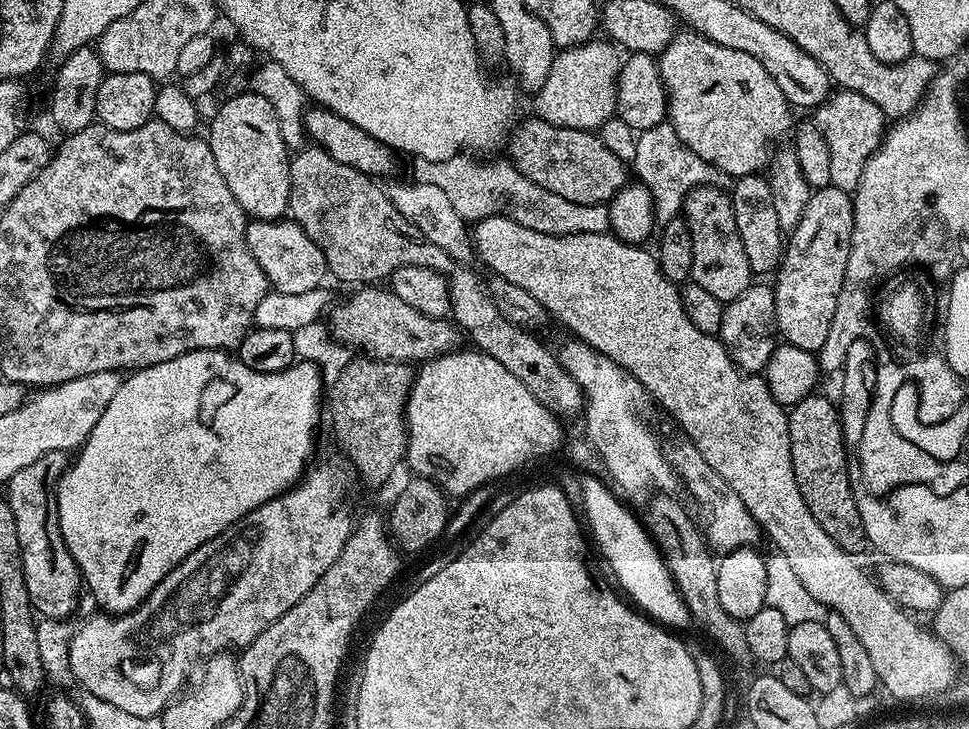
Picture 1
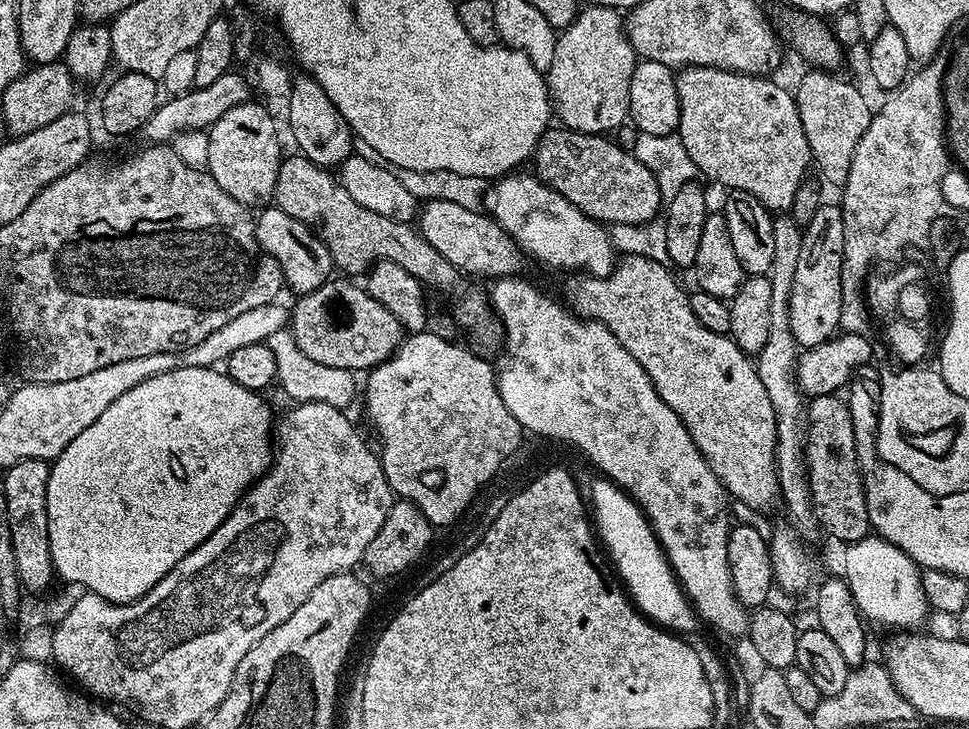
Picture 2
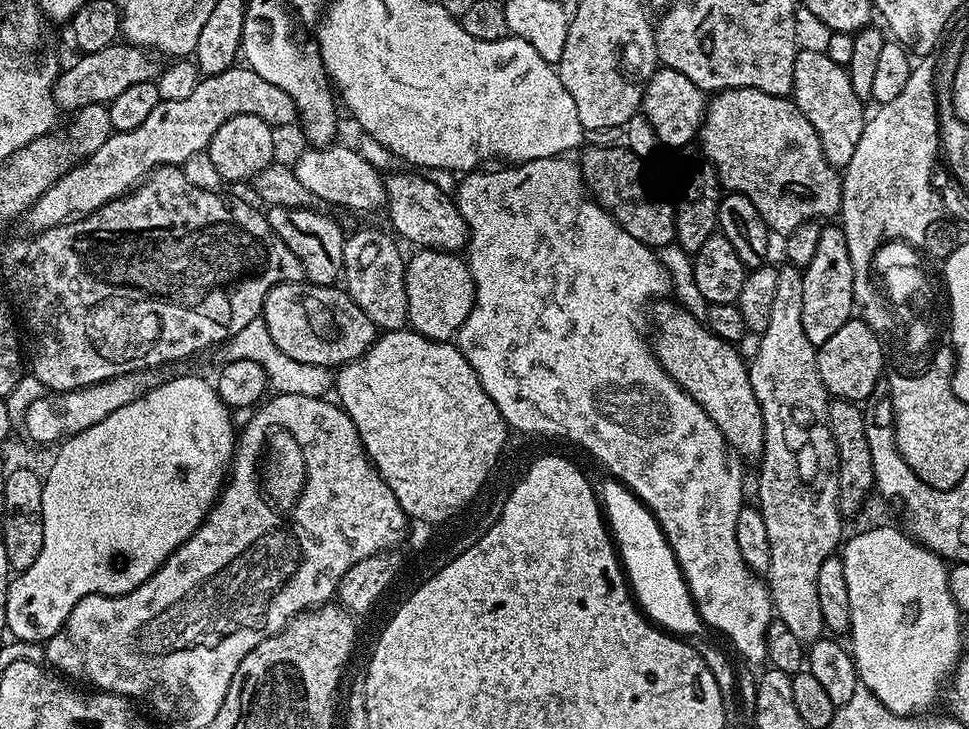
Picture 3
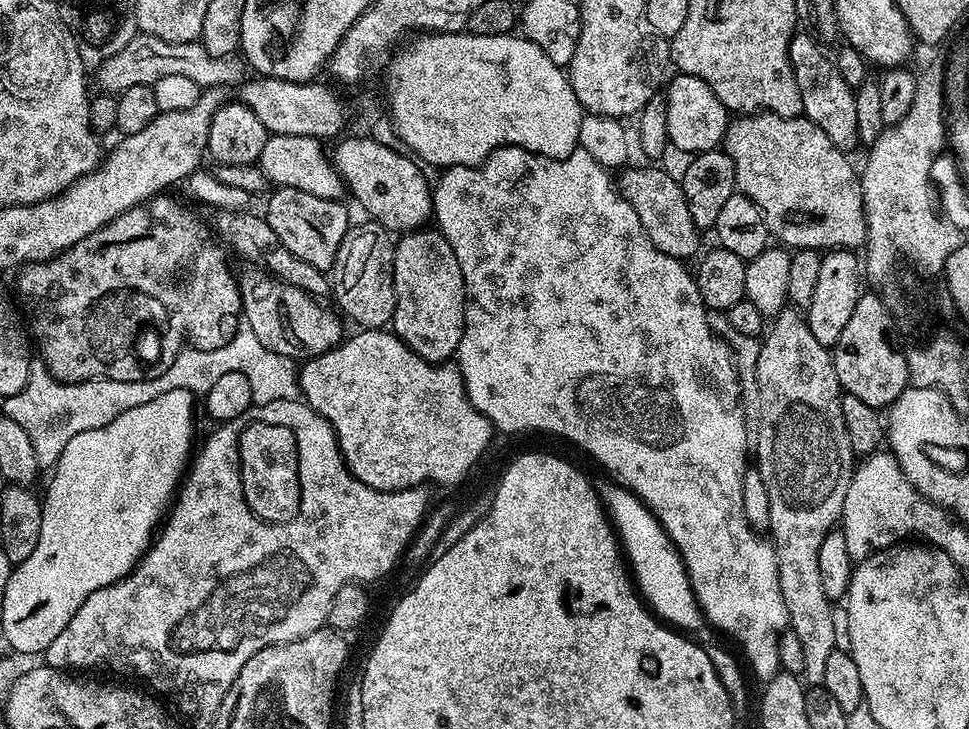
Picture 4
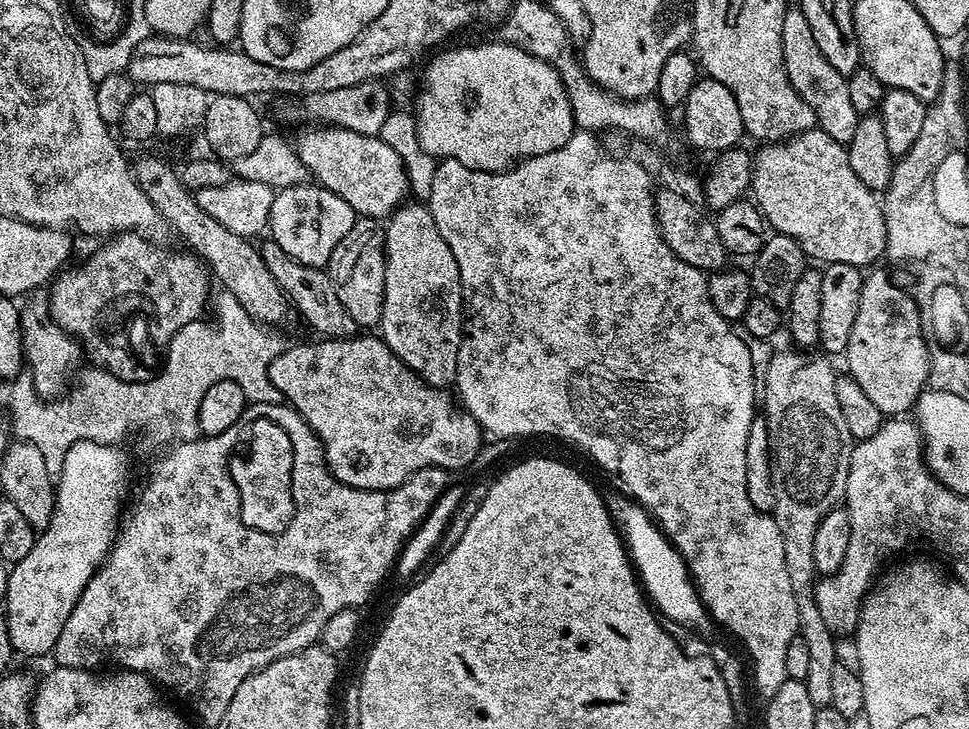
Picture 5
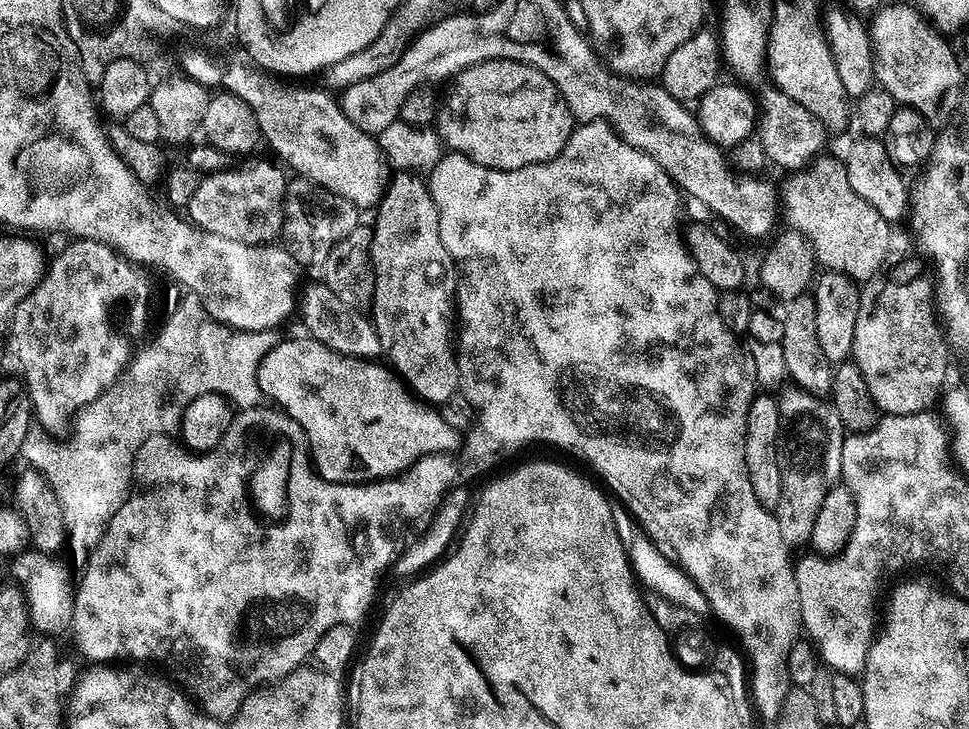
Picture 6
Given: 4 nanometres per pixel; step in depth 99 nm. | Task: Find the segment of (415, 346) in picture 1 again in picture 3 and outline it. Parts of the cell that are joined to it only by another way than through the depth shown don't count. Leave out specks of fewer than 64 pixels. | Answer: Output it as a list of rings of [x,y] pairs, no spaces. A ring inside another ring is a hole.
[[[276,284],[264,299],[262,317],[270,337],[281,352],[297,362],[312,363],[329,370],[357,360],[378,335],[378,329],[340,286],[313,284]]]

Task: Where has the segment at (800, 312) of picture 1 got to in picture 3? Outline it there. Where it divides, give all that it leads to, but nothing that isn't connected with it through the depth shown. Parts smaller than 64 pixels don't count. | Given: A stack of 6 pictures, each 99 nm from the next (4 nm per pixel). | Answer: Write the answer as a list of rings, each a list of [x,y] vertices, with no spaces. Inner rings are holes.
[[[821,227],[814,258],[802,270],[802,330],[814,345],[821,345],[826,338],[834,338],[846,322],[854,316],[854,290],[858,287],[854,278],[854,266],[850,264],[850,250],[846,250],[846,234],[843,227]]]

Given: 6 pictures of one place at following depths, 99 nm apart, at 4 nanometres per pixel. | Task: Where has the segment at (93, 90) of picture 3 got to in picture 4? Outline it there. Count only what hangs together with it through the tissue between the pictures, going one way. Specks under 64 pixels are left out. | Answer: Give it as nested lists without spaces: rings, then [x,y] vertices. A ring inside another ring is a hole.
[[[137,34],[122,50],[105,60],[95,73],[96,80],[103,91],[108,94],[119,94],[130,90],[130,86],[154,85],[158,78],[167,78],[169,74],[182,74],[185,78],[194,78],[201,90],[206,88],[227,89],[228,84],[239,86],[246,79],[246,64],[235,55],[211,56],[203,44],[190,42],[166,42],[162,38]]]

